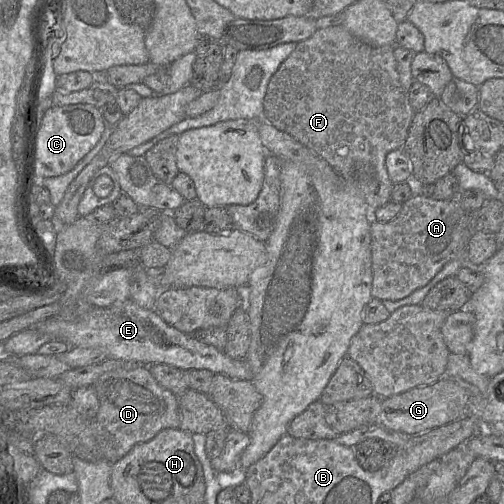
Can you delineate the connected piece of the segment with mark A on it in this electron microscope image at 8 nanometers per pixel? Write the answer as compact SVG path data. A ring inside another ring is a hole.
M458 191L458 193L456 193L452 198L447 200L435 200L422 194L413 195L411 198L409 198L402 204L401 210L397 214L397 216L391 221L389 222L373 221L371 223L371 262L372 262L372 272L373 272L372 289L371 289L372 296L381 301L400 300L407 297L415 290L428 284L433 279L433 277L444 267L444 265L453 259L465 259L467 261L467 264L464 267L471 266L468 263L468 242L474 230L475 229L473 224L473 216L467 213L462 206L461 191Z

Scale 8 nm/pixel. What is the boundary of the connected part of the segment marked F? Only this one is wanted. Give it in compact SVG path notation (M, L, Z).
M343 25L317 29L283 61L271 77L263 102L263 117L324 159L360 192L371 212L391 200L393 182L385 165L386 155L402 149L415 111L402 87L393 46L376 47L352 35Z

